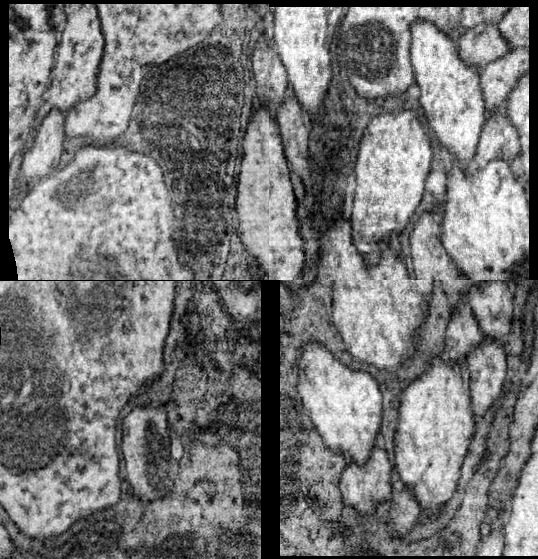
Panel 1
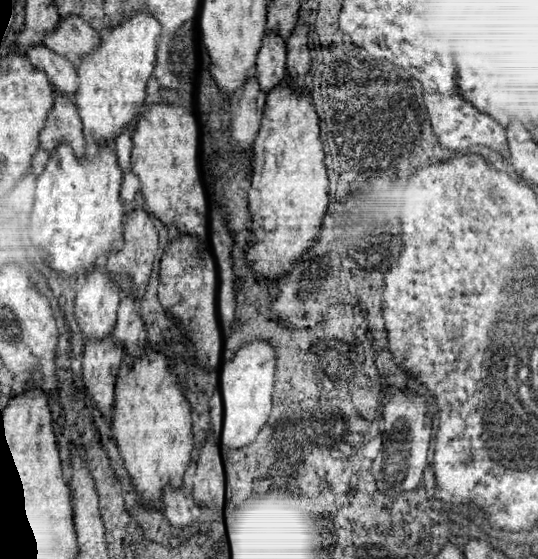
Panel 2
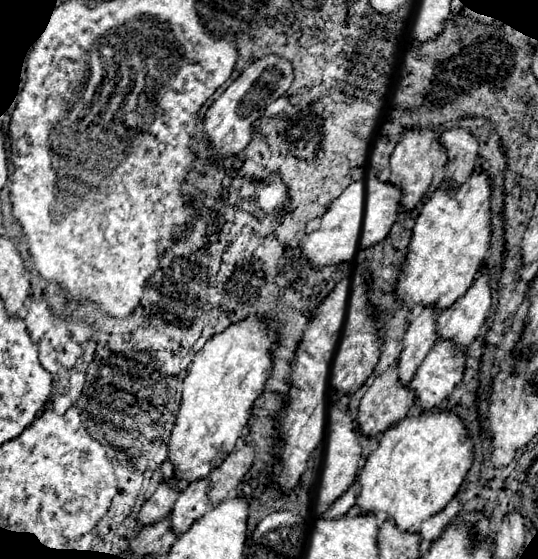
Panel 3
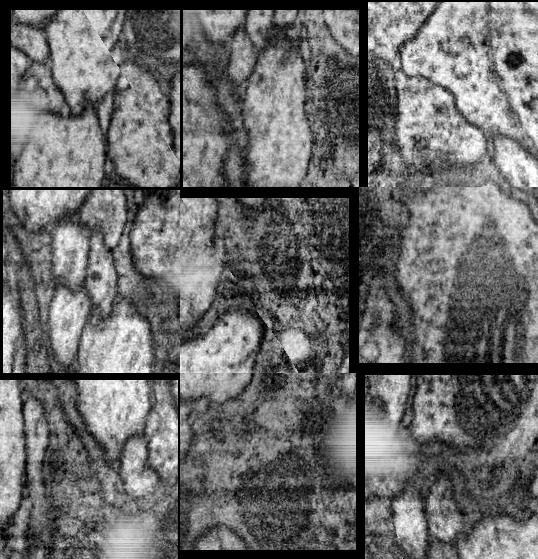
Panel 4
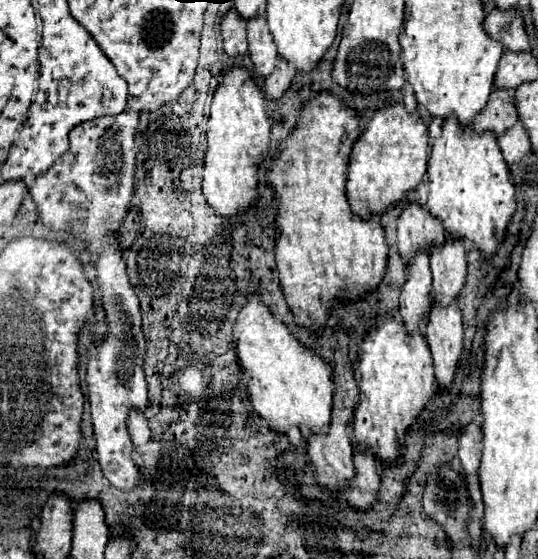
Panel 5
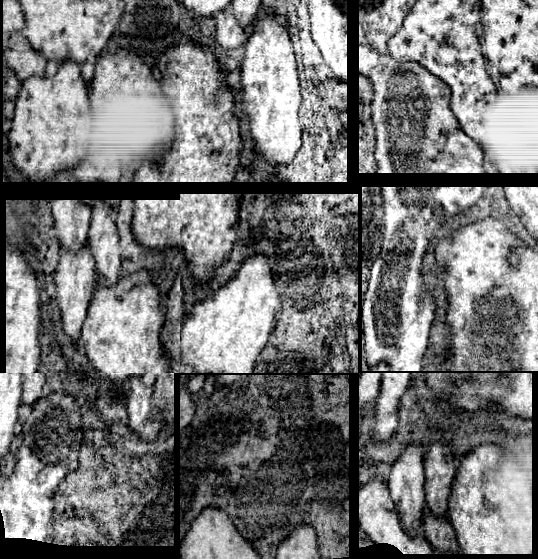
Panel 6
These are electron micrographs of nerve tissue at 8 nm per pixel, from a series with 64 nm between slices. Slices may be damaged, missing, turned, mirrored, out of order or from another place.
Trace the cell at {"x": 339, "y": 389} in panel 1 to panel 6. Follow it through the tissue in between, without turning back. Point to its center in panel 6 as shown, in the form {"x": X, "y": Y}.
{"x": 223, "y": 335}

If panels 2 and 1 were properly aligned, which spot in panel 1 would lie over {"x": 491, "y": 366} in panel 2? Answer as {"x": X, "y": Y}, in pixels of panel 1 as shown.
{"x": 61, "y": 362}

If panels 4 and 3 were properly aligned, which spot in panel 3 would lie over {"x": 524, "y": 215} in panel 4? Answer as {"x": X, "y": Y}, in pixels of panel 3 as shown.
{"x": 24, "y": 204}

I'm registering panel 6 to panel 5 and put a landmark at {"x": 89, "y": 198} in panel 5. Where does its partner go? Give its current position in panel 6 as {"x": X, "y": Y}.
{"x": 426, "y": 155}

